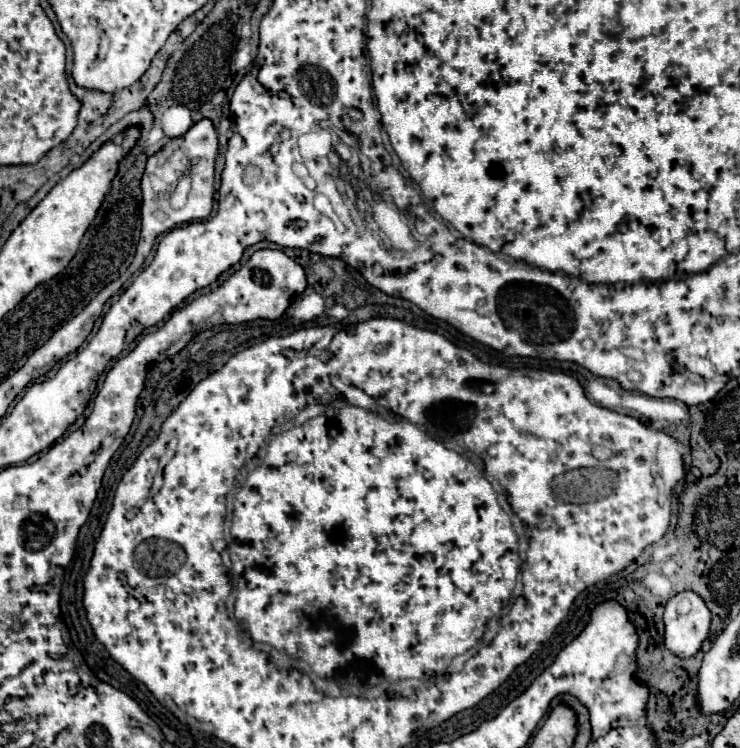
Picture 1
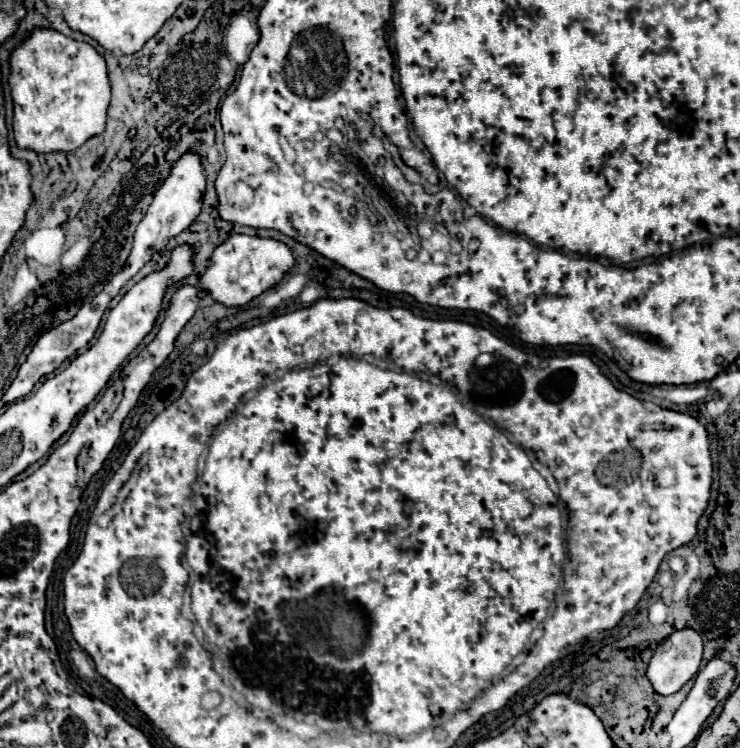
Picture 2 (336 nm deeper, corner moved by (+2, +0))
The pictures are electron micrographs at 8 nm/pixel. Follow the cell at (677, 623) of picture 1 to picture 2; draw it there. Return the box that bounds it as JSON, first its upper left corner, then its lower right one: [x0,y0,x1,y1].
[646,628,702,696]

